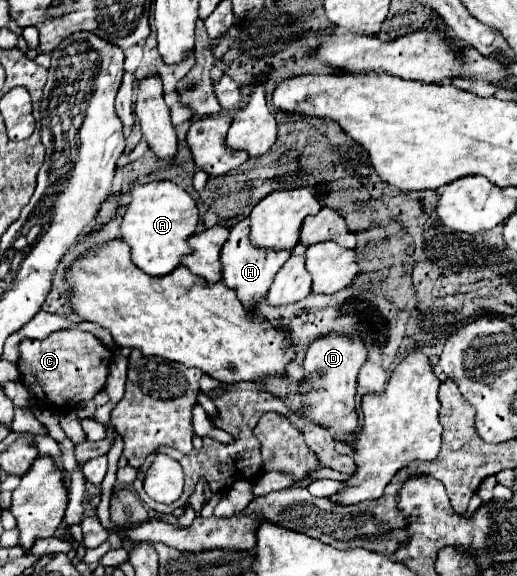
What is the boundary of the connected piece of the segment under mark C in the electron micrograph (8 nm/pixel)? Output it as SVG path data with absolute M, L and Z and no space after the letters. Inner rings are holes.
M60 330L44 340L22 340L18 368L22 382L34 398L50 400L56 410L74 408L92 400L110 376L110 362L114 354L94 334L82 330Z

